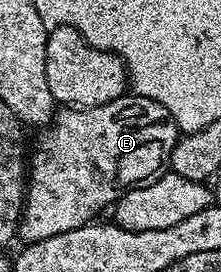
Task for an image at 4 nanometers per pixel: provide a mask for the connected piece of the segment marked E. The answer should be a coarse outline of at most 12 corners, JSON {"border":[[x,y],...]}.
{"border":[[128,92],[56,109],[29,154],[24,243],[160,176],[181,131]]}

